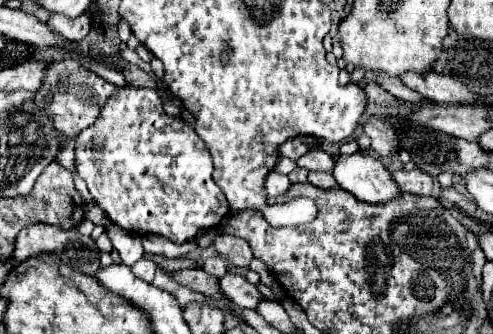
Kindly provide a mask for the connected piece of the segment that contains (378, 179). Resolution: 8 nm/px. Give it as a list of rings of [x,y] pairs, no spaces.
[[[355,152],[351,156],[345,156],[341,154],[337,160],[335,160],[335,166],[333,166],[333,178],[337,180],[337,184],[351,192],[353,196],[357,196],[359,200],[363,202],[369,202],[369,204],[379,204],[379,202],[387,202],[395,196],[399,196],[399,186],[393,182],[389,170],[373,156],[369,154],[363,154],[363,152]]]

